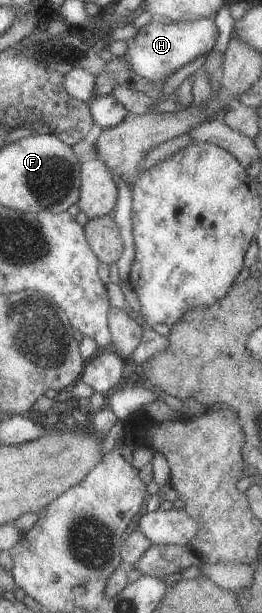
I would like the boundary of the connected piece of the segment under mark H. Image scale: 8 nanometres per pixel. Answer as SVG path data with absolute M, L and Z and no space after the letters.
M212 17L162 24L151 19L137 30L133 38L126 41L123 58L127 60L131 72L149 82L165 82L173 72L192 62L197 56L215 48L218 30Z

